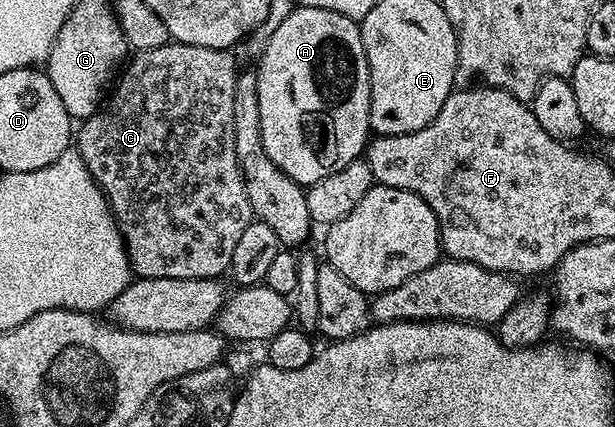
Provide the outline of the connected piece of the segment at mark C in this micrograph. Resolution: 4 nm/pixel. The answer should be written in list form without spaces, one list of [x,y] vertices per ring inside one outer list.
[[[175,42],[163,44],[154,50],[136,52],[133,57],[132,65],[130,65],[130,60],[127,67],[123,69],[125,72],[120,85],[118,85],[119,80],[115,85],[116,93],[114,93],[115,88],[111,93],[112,101],[110,101],[110,96],[99,112],[87,117],[81,123],[84,124],[81,128],[79,125],[78,135],[74,140],[75,147],[90,170],[92,181],[104,191],[104,196],[108,199],[108,205],[112,208],[112,216],[116,219],[116,225],[120,228],[124,245],[128,251],[128,262],[137,277],[194,278],[195,280],[214,280],[223,277],[223,272],[225,275],[232,267],[238,237],[254,219],[250,198],[246,194],[244,175],[240,172],[240,163],[234,150],[234,90],[238,75],[238,61],[231,51],[223,48],[190,46]]]

